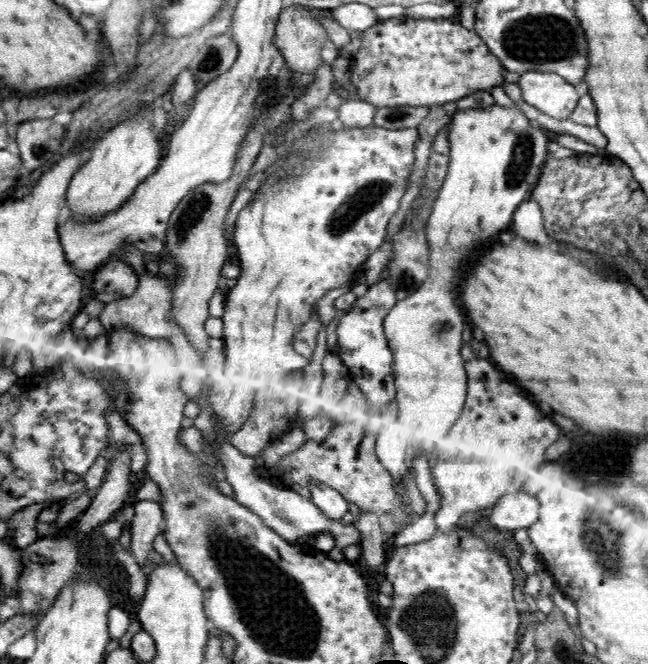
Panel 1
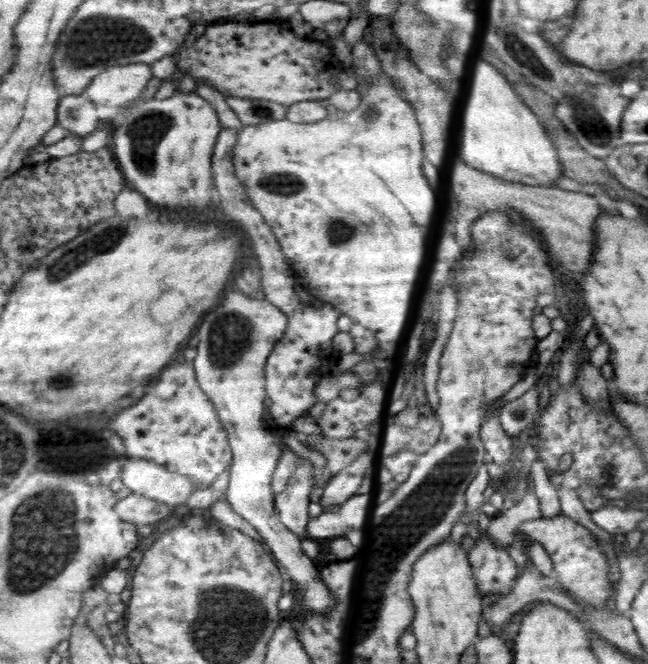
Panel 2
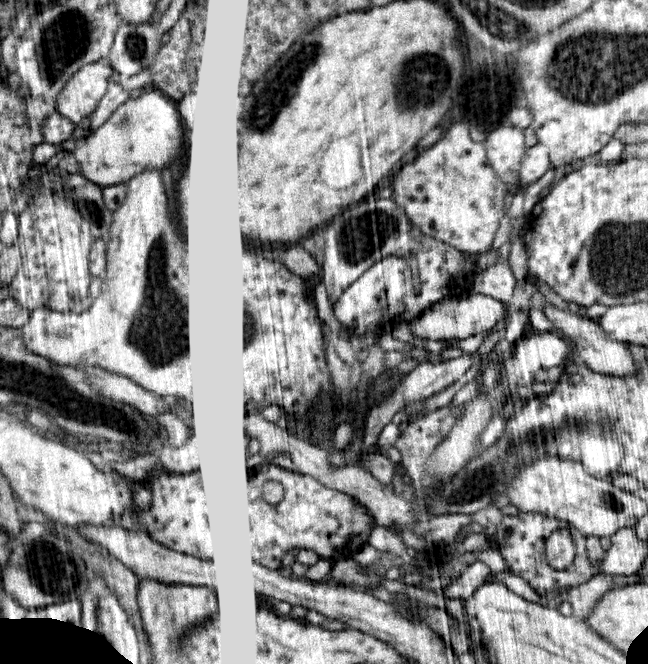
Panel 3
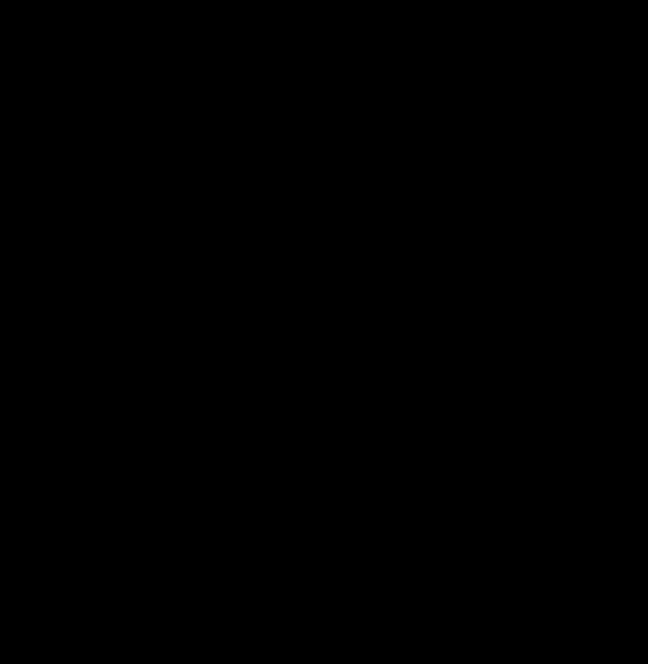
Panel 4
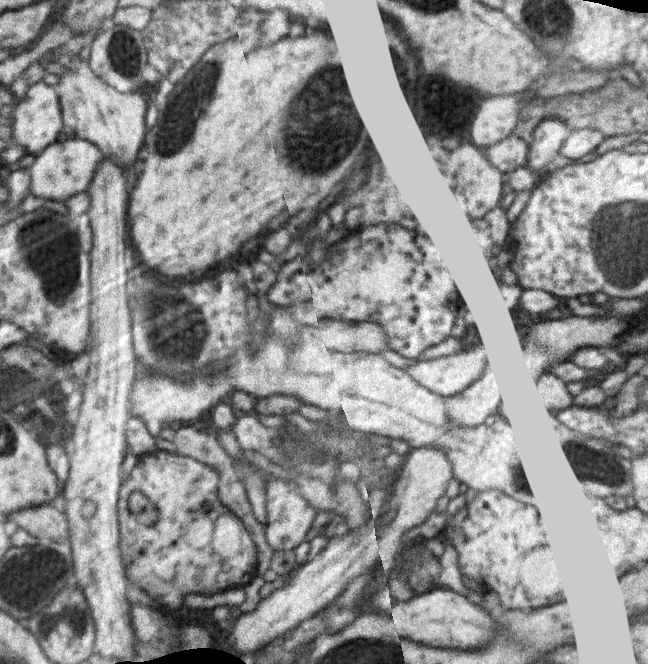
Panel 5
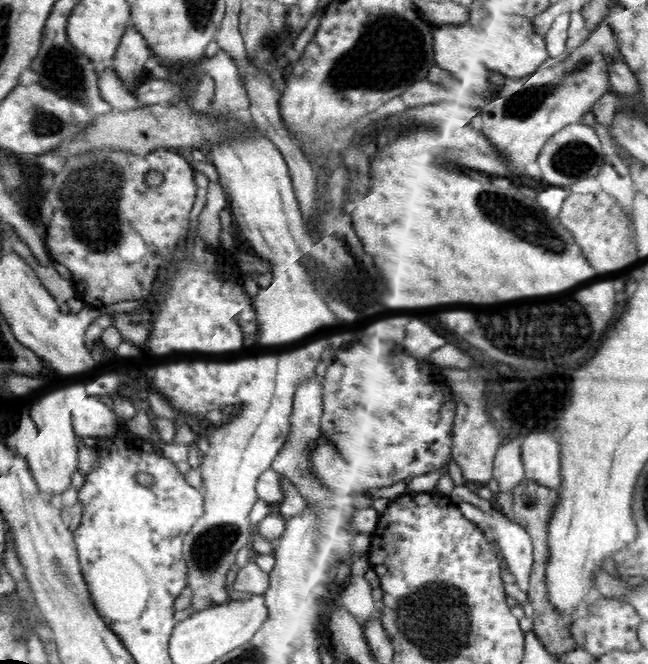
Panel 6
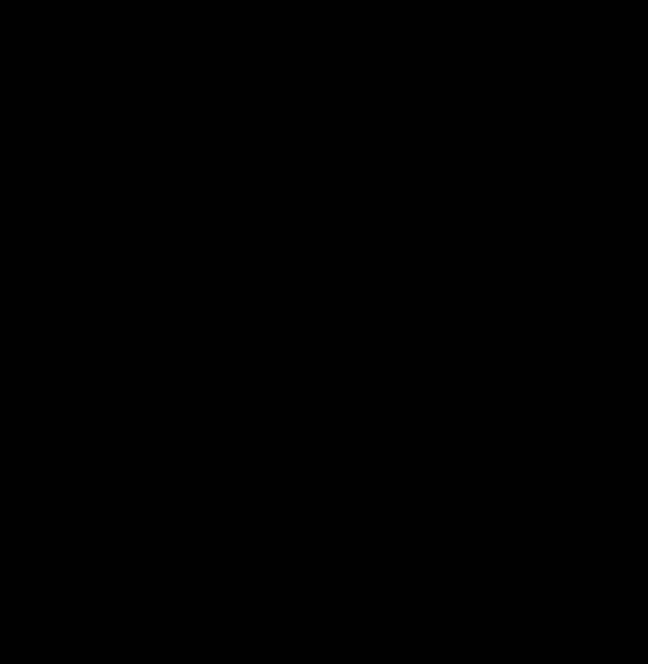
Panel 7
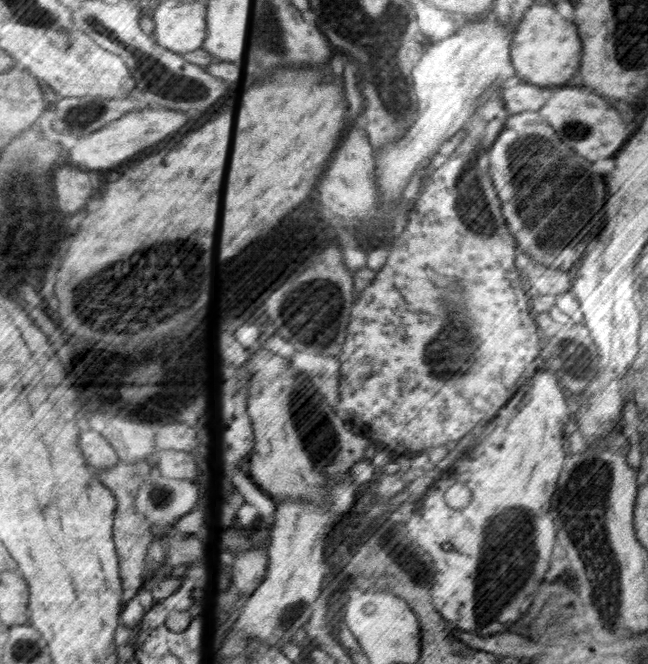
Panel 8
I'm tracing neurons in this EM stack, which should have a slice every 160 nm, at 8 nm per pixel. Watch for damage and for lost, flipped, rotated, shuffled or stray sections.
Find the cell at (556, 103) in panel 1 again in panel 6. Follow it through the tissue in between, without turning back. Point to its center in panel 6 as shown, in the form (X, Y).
(506, 43)

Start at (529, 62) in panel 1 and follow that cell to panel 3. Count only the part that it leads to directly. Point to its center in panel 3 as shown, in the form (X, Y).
(64, 39)

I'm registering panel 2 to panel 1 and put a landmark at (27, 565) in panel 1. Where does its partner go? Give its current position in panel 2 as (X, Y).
(599, 565)

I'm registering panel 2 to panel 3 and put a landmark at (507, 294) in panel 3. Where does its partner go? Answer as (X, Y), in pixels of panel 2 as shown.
(277, 504)

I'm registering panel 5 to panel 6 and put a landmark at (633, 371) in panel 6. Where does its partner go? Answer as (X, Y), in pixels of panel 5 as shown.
(416, 14)

